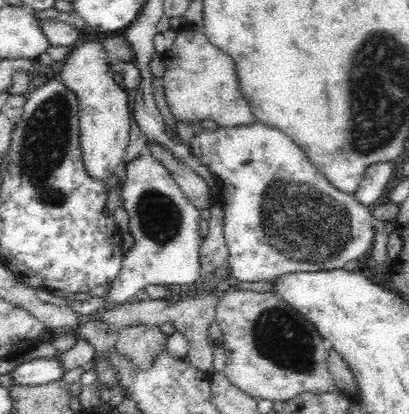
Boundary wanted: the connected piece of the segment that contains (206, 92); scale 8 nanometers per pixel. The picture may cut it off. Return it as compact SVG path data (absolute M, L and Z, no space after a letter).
M187 23L180 27L172 47L160 57L164 62L161 79L166 101L178 121L195 128L205 119L217 122L218 127L246 126L256 121L252 106L240 92L232 57L210 43L203 26Z

